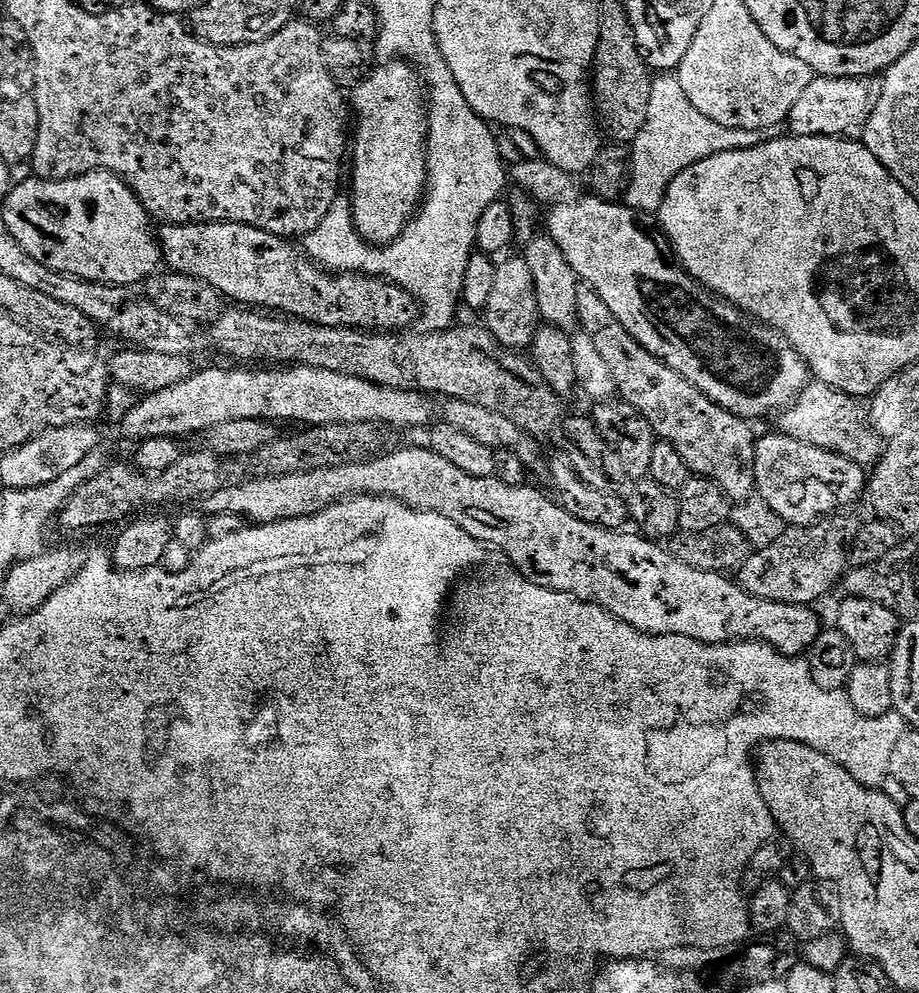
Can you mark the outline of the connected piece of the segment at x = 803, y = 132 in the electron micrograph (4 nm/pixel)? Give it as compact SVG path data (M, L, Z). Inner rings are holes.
M816 76L802 90L802 98L792 101L792 109L786 121L786 128L794 136L839 136L852 138L863 133L868 125L868 119L872 113L872 105L880 96L881 81L876 78L868 79L859 76Z

